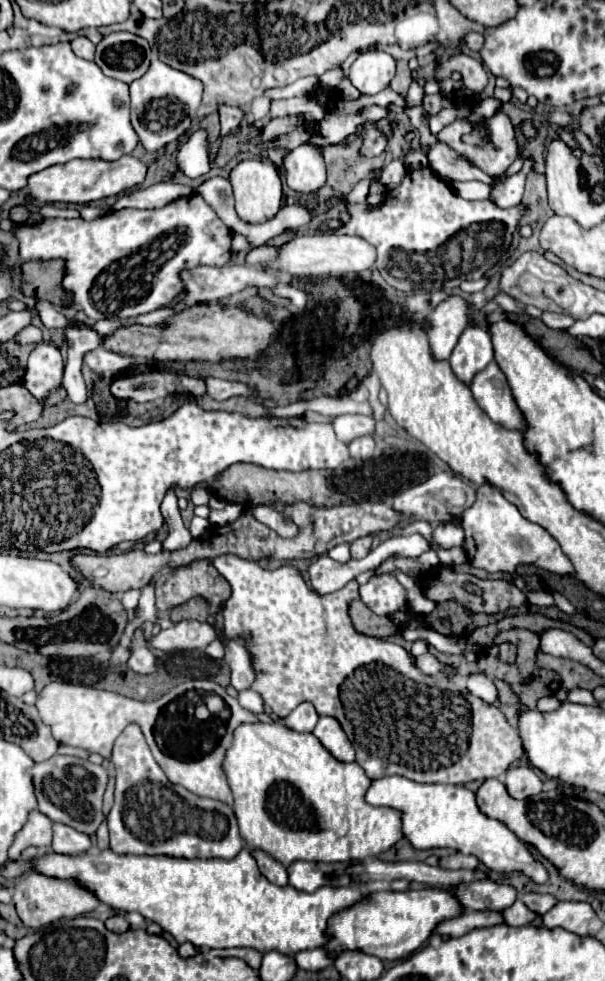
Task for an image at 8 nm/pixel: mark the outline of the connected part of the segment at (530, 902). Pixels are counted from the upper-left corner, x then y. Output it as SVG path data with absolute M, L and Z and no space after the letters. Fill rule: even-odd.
M523 894L521 900L525 902L527 908L531 908L533 912L537 912L541 916L557 904L557 898L551 896L551 894Z

